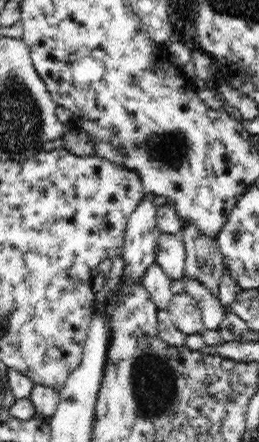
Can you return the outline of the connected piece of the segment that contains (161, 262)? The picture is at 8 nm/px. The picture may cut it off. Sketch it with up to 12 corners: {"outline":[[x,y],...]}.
{"outline":[[162,232],[154,263],[169,280],[184,276],[179,233]]}

